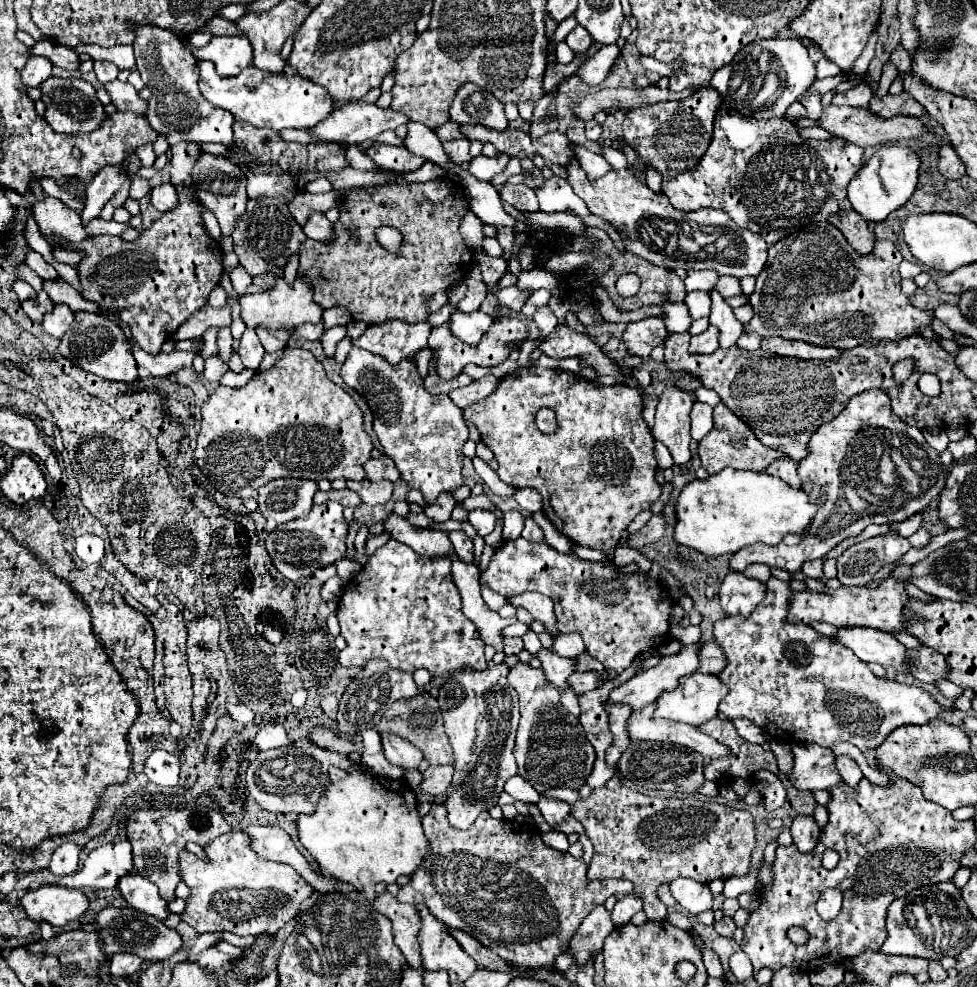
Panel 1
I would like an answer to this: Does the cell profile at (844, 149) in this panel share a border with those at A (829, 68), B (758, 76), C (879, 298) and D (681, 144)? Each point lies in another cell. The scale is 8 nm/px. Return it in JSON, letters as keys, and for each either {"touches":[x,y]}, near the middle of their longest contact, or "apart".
{"A":"apart","B":{"touches":[751,115]},"C":{"touches":[796,231]},"D":{"touches":[703,155]}}

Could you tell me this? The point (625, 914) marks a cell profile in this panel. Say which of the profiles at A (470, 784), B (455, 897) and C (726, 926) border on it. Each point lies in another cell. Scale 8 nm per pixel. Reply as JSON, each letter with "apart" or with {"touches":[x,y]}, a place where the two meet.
{"A":"apart","B":{"touches":[625,894]},"C":"apart"}

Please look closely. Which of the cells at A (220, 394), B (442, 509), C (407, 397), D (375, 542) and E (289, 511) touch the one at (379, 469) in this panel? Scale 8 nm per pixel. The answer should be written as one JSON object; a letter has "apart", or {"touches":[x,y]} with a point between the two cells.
{"A":{"touches":[364,468]},"B":"apart","C":{"touches":[394,464]},"D":"apart","E":"apart"}

